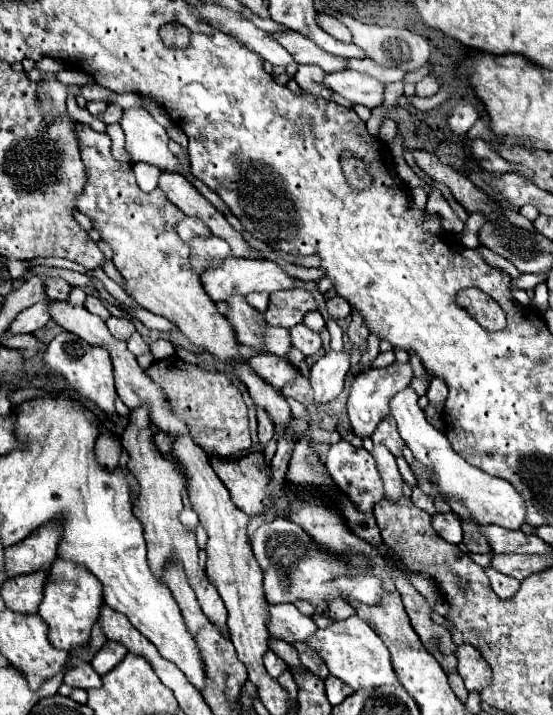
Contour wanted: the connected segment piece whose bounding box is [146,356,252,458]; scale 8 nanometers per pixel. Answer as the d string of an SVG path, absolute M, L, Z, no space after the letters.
M178 356L152 362L146 374L164 390L164 394L168 394L168 406L172 414L182 418L192 434L192 440L202 446L206 454L228 458L250 448L252 440L248 432L248 410L240 390L230 382L226 374L202 370L180 360Z

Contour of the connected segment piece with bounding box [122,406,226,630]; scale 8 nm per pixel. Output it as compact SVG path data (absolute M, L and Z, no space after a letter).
M140 406L140 410L130 410L128 416L128 426L122 434L122 446L130 454L128 460L128 472L136 478L138 482L138 498L134 504L134 516L142 522L144 526L144 538L148 544L148 564L152 574L162 580L162 570L164 564L170 560L172 554L176 554L186 570L188 582L192 590L198 596L198 602L202 606L202 612L208 616L208 620L216 628L226 626L226 606L212 582L208 582L206 572L198 566L198 544L194 532L190 532L182 522L180 522L180 512L182 512L182 492L186 490L186 476L176 468L174 462L166 460L160 450L156 450L156 444L152 442L154 432L152 432L152 420L148 418L148 410Z

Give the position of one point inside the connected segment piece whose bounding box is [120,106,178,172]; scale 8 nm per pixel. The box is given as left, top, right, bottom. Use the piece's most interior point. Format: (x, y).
(146, 140)

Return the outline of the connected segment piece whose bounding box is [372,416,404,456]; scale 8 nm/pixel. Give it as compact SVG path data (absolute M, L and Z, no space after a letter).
M386 418L378 424L378 428L374 430L372 434L372 442L374 444L384 444L394 456L402 456L402 448L404 448L404 442L402 438L398 436L398 430L396 430L396 422L394 418Z

